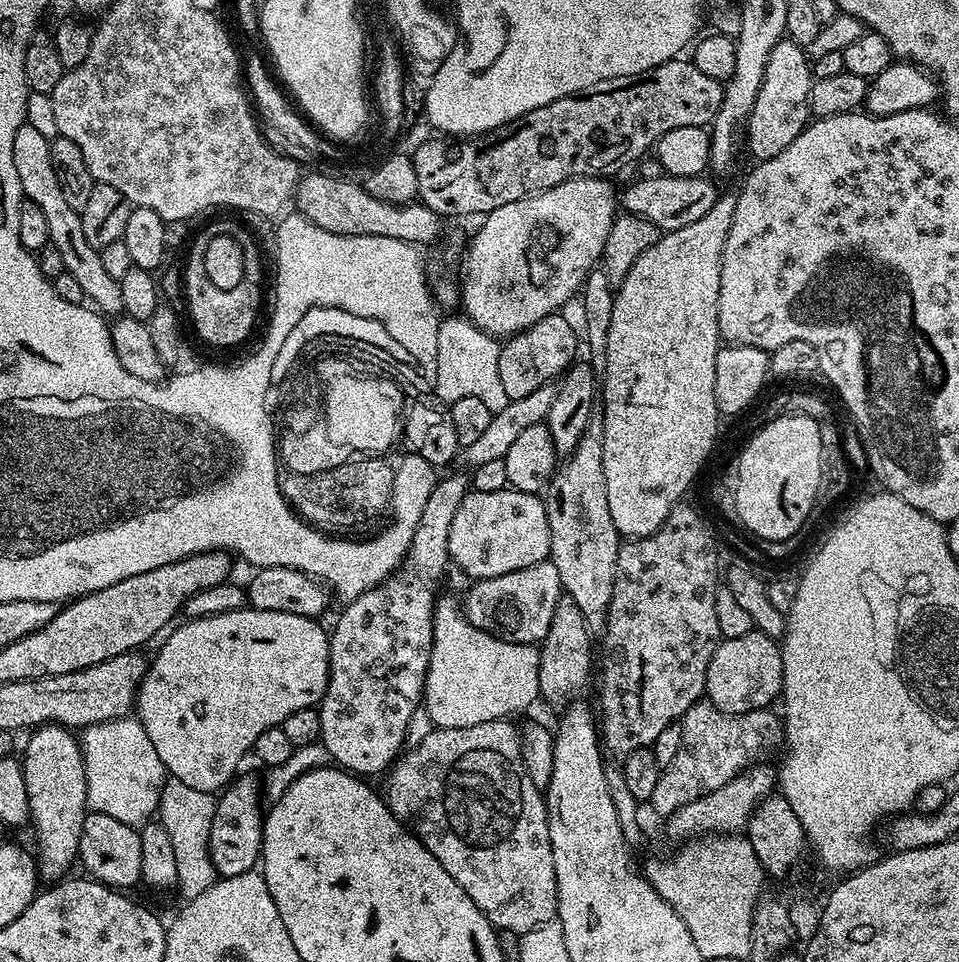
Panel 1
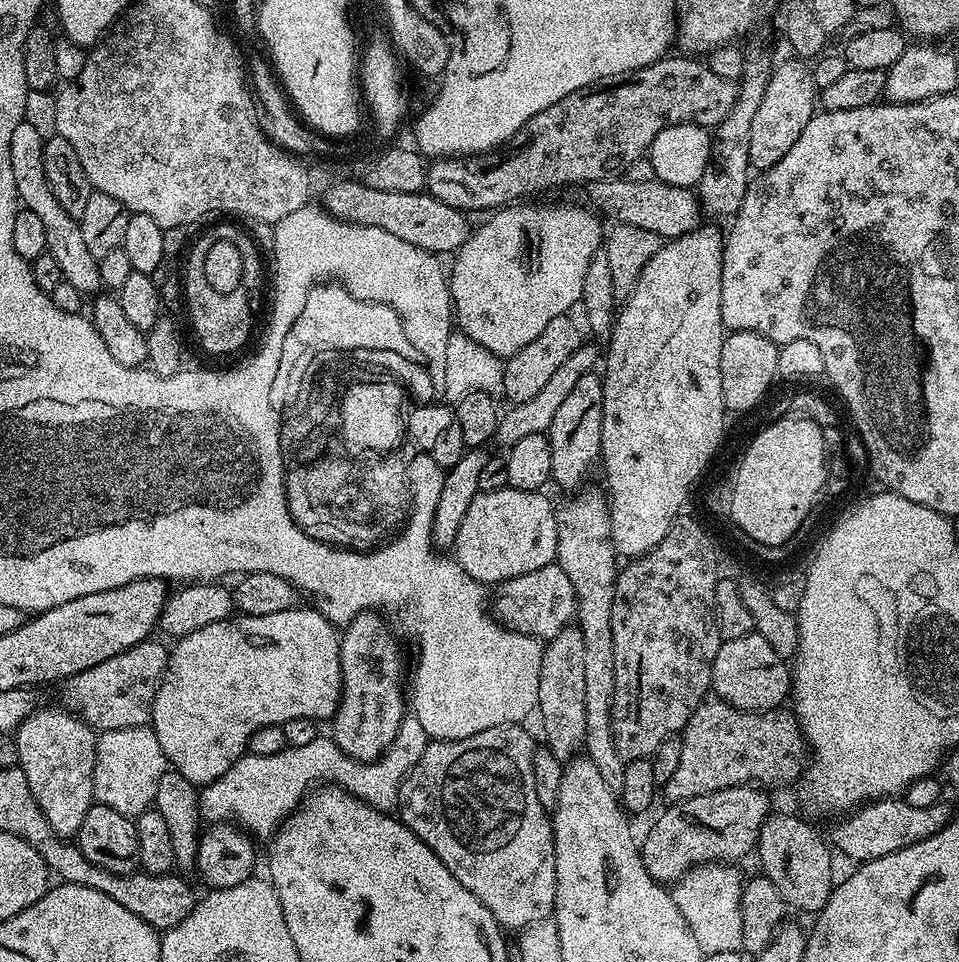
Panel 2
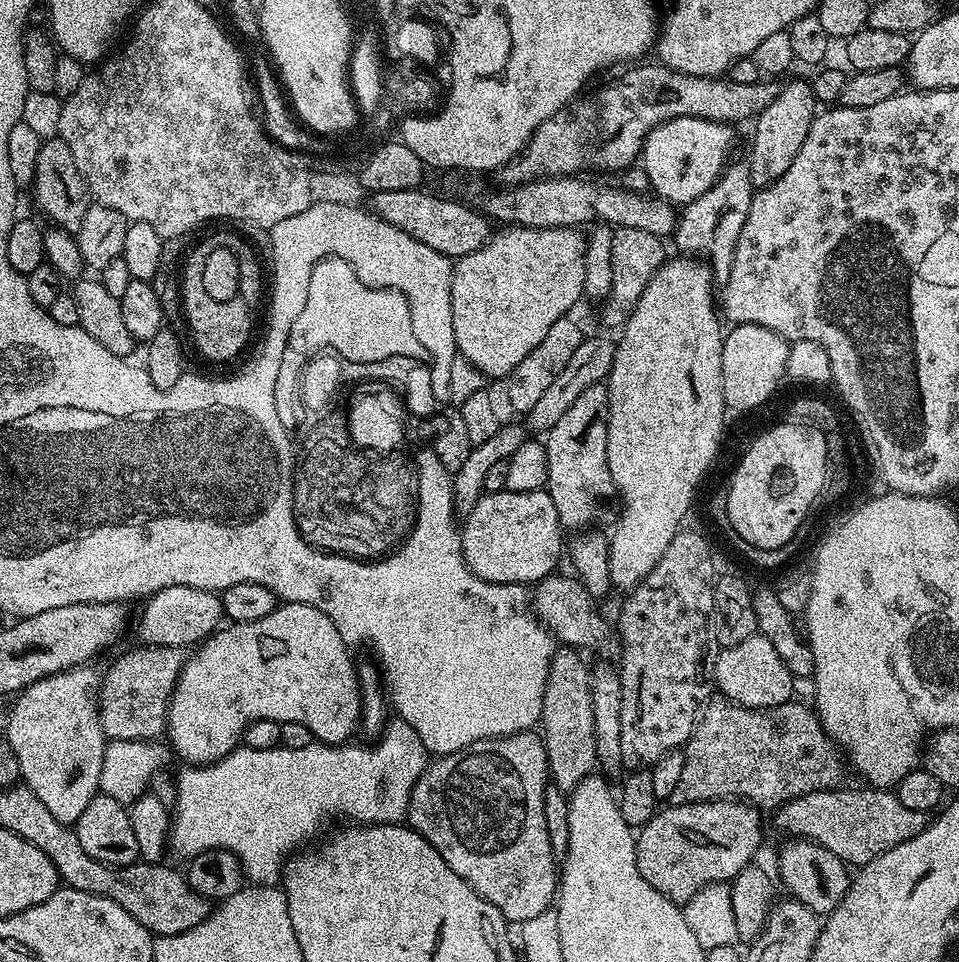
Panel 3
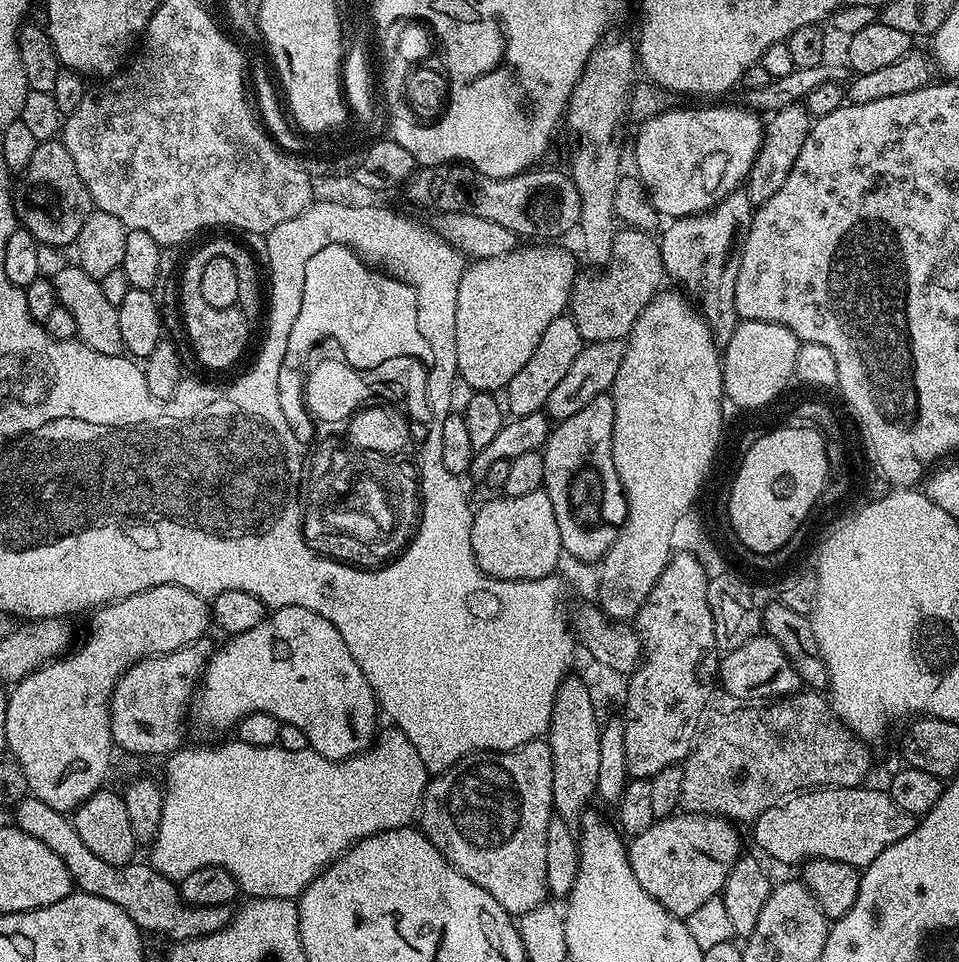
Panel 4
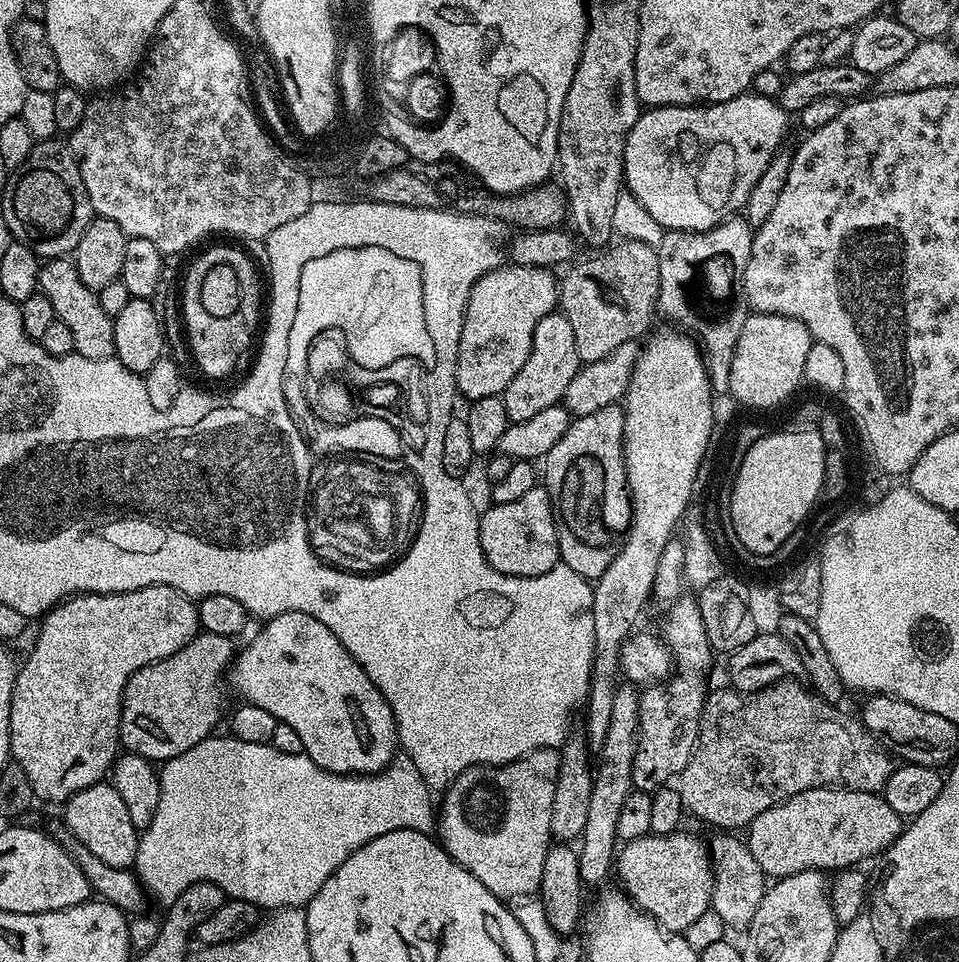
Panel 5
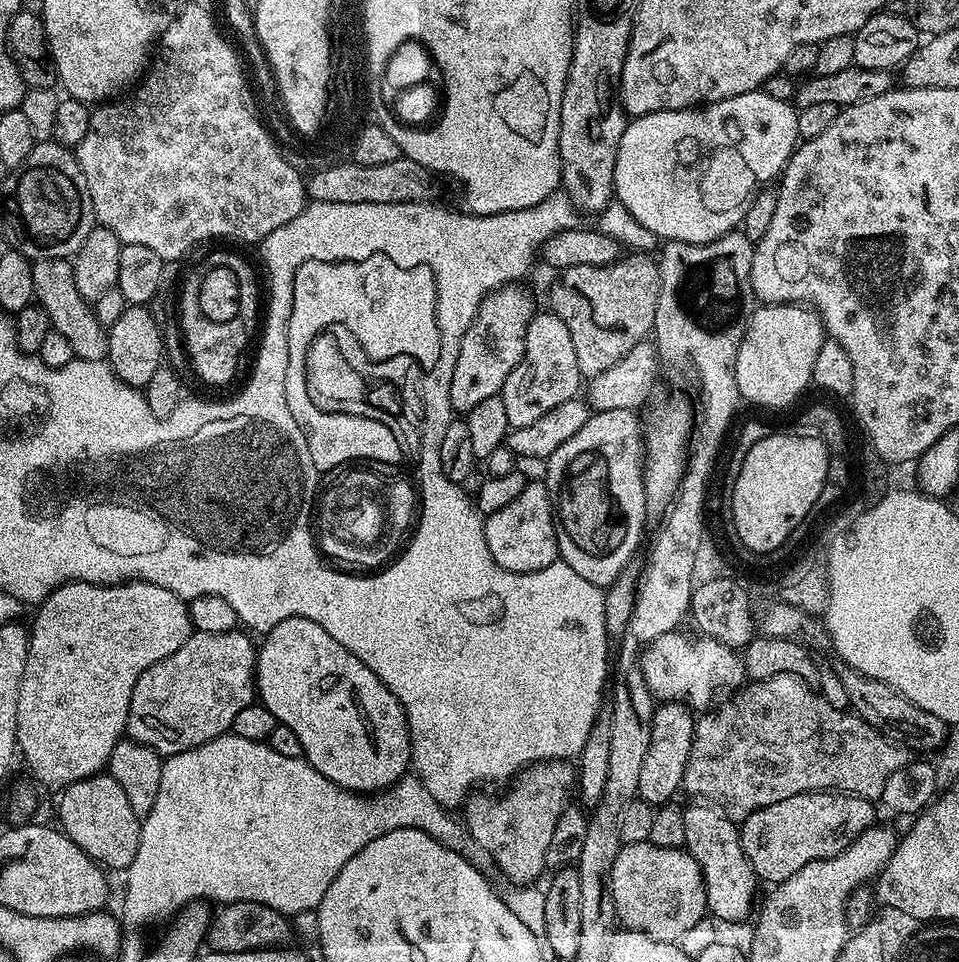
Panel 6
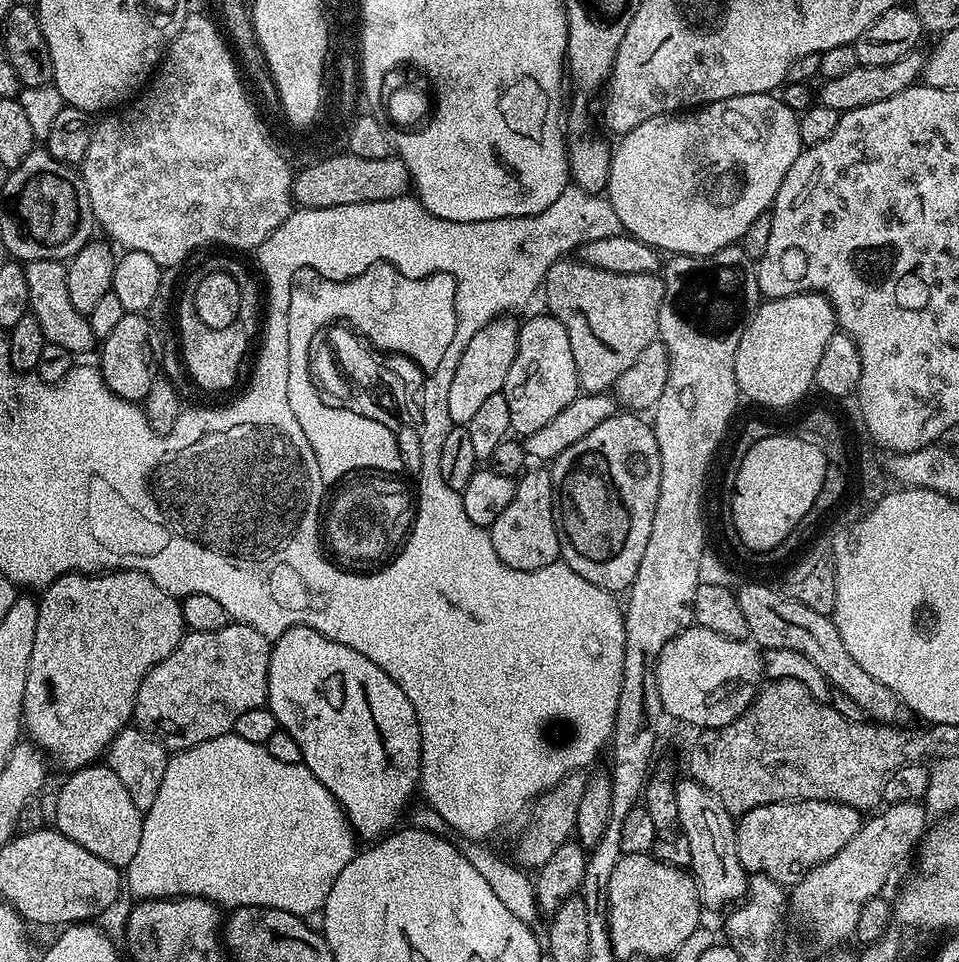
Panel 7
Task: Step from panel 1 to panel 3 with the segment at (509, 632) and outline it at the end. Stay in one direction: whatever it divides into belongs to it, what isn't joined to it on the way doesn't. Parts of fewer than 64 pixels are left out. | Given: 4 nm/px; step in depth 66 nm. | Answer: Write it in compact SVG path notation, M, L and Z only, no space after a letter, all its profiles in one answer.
M553 574L541 580L534 588L534 615L561 645L571 646L577 650L597 648L601 657L612 658L618 652L618 636L608 629L606 621L600 617L594 598L584 588L579 580L571 575Z

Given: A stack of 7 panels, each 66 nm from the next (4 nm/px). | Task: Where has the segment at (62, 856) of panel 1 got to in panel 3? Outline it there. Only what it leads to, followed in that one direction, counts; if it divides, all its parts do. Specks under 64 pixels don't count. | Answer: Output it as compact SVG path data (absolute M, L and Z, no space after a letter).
M91 663L79 664L76 668L71 668L65 672L59 672L53 676L42 678L38 682L28 685L23 692L15 697L16 705L8 712L8 736L6 743L12 747L14 754L18 758L18 766L20 767L21 781L29 788L34 790L34 794L38 794L39 800L46 806L46 810L50 810L50 814L54 814L54 818L58 818L58 822L72 826L75 825L78 818L82 818L82 810L86 810L86 806L90 806L90 802L100 792L100 779L102 778L102 762L106 745L106 737L102 730L102 722L100 721L100 682L102 679L101 669L92 668Z

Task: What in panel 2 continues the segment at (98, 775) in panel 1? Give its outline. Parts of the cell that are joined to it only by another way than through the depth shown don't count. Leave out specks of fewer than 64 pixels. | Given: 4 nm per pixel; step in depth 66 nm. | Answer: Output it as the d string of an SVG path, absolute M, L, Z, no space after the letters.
M150 726L103 732L96 742L93 799L123 816L135 818L153 807L158 784L166 771L165 754Z

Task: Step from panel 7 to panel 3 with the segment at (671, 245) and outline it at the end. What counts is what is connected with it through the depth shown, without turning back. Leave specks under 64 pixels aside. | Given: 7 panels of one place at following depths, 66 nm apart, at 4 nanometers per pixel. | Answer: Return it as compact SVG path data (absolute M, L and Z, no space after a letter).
M674 118L650 130L642 153L649 189L673 206L689 204L706 194L726 167L724 151L728 148L728 132L725 125L702 118Z

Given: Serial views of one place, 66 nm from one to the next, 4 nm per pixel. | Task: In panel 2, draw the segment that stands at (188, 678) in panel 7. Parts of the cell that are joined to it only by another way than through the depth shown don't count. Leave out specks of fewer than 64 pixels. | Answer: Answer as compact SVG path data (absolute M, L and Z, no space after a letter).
M149 638L130 646L130 650L119 652L114 658L106 658L106 662L98 662L98 666L90 666L90 670L82 670L78 674L63 681L60 696L63 707L75 712L81 720L91 726L97 733L114 730L126 730L127 727L142 727L152 719L152 703L156 697L156 687L168 668L170 655L169 645L159 644L156 638Z

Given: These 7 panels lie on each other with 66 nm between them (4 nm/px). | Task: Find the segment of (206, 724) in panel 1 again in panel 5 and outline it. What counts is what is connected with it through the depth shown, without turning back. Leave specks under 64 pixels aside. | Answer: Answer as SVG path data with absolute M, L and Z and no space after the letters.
M283 612L277 616L271 617L267 621L268 624L244 649L235 653L234 659L230 665L230 688L240 695L241 701L253 704L254 706L262 706L262 710L267 710L269 714L274 714L277 722L291 726L298 734L298 738L302 738L302 746L304 747L304 755L309 756L314 762L318 762L318 766L322 766L322 770L330 770L339 776L371 776L373 772L380 772L383 768L387 768L392 757L398 752L398 737L396 735L396 719L390 710L390 706L386 702L386 698L378 690L378 686L374 686L374 682L370 682L370 678L366 674L366 670L362 670L362 666L350 654L350 650L346 650L346 646L342 646L342 642L338 642L338 638L334 634L330 634L330 626L322 626L322 622L318 622L318 618L314 618L310 614L302 614L301 612Z

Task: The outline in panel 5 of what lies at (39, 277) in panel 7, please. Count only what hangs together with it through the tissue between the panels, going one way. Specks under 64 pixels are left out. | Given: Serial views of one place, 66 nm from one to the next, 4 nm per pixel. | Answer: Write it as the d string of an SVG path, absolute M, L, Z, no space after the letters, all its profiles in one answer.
M48 258L40 265L39 291L44 293L46 298L50 298L50 306L54 306L56 319L66 322L66 327L70 329L70 335L74 337L75 355L82 358L94 358L95 360L110 360L115 357L114 350L114 326L113 317L102 310L102 302L99 295L90 290L90 286L82 283L82 278L78 278L78 270L75 263L68 258Z

